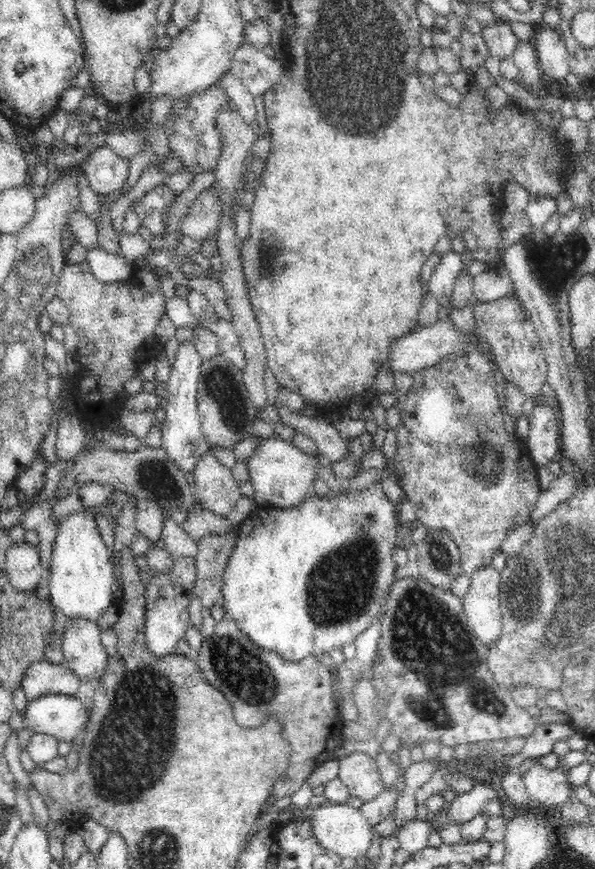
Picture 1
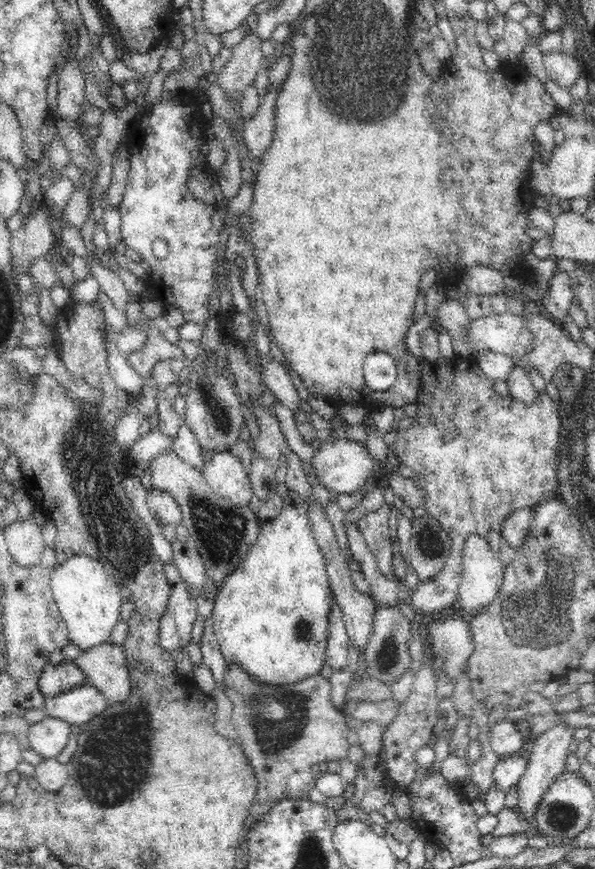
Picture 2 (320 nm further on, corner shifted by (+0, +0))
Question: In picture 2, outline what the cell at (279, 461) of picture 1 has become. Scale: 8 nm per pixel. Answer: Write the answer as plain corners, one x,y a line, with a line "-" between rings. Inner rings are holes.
344,437
331,441
324,441
317,445
310,458
312,474
316,476
318,484
328,489
335,496
339,494
350,495
360,491
364,485
370,485
373,481
373,457
365,448
364,443
348,440

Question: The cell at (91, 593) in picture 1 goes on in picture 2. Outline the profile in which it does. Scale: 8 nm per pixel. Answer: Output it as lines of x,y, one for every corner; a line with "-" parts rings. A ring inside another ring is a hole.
77,553
54,566
51,572
51,591
70,642
82,650
109,642
110,633
120,620
121,606
125,600
119,588
120,585
108,574
104,565
87,553

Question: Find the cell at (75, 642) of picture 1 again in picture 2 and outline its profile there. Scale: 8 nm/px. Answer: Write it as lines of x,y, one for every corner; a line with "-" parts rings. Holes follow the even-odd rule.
108,642
91,646
79,654
76,663
85,682
102,693
109,704
128,698
131,682
123,645

